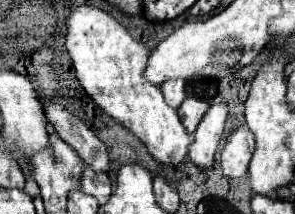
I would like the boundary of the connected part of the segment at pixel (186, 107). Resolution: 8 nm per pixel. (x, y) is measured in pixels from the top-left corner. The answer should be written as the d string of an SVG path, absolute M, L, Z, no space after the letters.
M190 96L190 98L186 98L182 102L182 106L178 108L178 116L180 116L184 128L188 130L188 134L192 134L196 130L198 122L206 114L206 110L208 110L208 102L204 102L200 98L192 98Z

